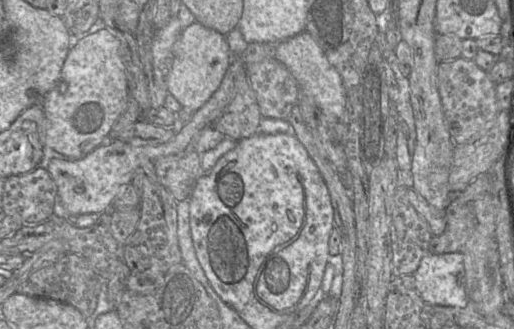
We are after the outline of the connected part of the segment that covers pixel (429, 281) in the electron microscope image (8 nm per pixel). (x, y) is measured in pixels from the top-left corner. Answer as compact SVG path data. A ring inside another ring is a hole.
M462 252L428 253L413 276L416 290L429 304L464 308L469 302Z

